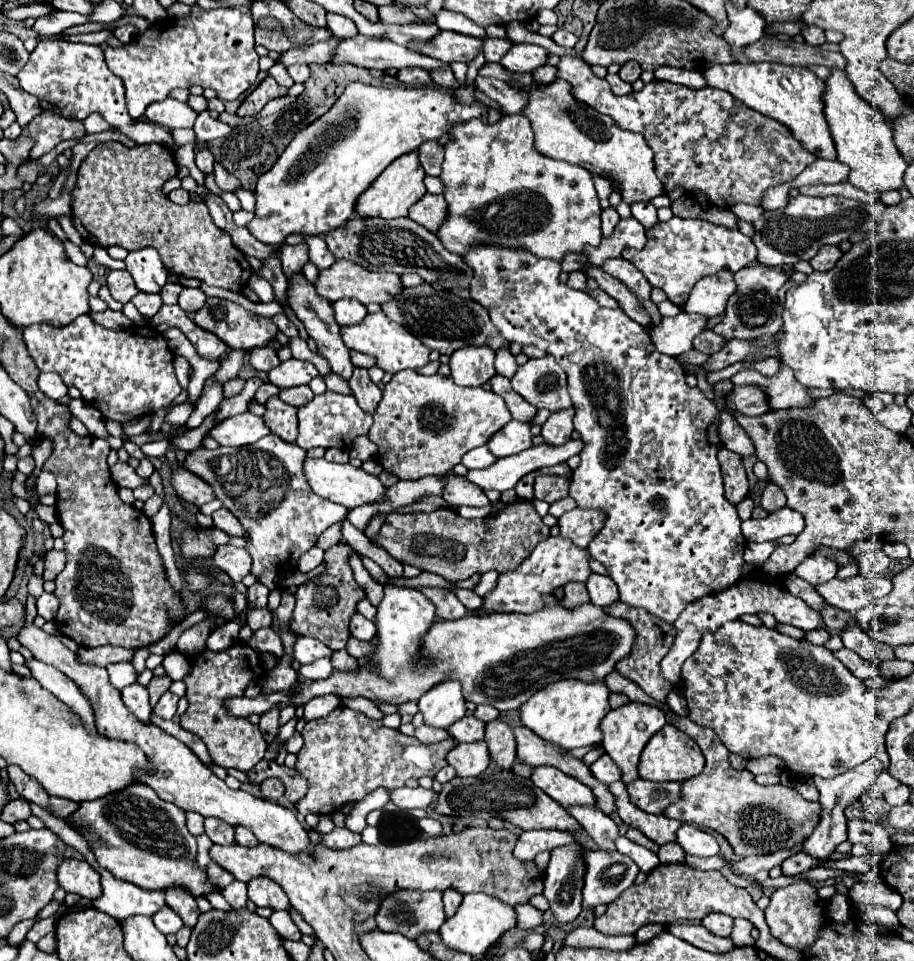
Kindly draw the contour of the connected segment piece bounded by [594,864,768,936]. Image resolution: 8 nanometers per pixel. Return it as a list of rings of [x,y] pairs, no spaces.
[[[658,864],[646,882],[628,888],[614,904],[608,906],[604,916],[594,920],[594,928],[606,936],[636,934],[646,924],[674,924],[674,920],[702,920],[710,912],[722,912],[732,918],[748,918],[756,924],[760,934],[768,932],[764,912],[754,904],[746,888],[730,884],[718,870],[696,870],[688,864]]]

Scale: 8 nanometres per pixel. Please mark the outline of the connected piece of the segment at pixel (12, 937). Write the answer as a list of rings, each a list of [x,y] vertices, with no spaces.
[[[27,919],[24,922],[18,922],[18,926],[12,928],[12,932],[8,934],[8,944],[22,944],[26,938],[26,932],[34,926],[36,919]]]

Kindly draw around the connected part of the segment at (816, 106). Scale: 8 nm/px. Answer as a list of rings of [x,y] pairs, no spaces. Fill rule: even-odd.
[[[758,62],[758,64],[714,64],[702,72],[704,80],[712,88],[720,88],[730,92],[736,100],[744,102],[746,106],[752,106],[756,112],[770,116],[784,126],[788,126],[794,132],[794,138],[804,144],[806,150],[814,152],[820,158],[834,160],[836,158],[836,148],[830,138],[830,130],[824,118],[824,104],[822,104],[822,92],[824,92],[824,82],[810,72],[808,68],[794,68],[786,64],[768,64],[768,62]],[[798,72],[802,76],[802,90],[800,92],[788,92],[780,80],[786,74]]]

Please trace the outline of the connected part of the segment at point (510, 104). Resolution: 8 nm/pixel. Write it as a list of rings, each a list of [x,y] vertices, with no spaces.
[[[478,76],[474,80],[474,86],[476,86],[476,90],[480,90],[488,98],[492,98],[496,104],[500,104],[502,112],[506,112],[506,114],[520,114],[526,104],[526,94],[518,88],[512,88],[508,82]]]

